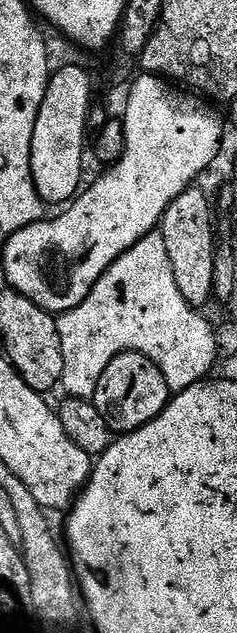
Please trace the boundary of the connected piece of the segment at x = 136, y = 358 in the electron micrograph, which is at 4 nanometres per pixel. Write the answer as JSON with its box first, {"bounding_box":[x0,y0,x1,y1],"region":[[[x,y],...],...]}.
{"bounding_box":[94,351,173,433],"region":[[[126,351],[113,361],[101,373],[101,381],[97,381],[94,405],[111,426],[112,432],[126,433],[136,431],[141,425],[153,421],[167,407],[167,401],[173,392],[168,389],[161,369],[149,357],[136,351]]]}

